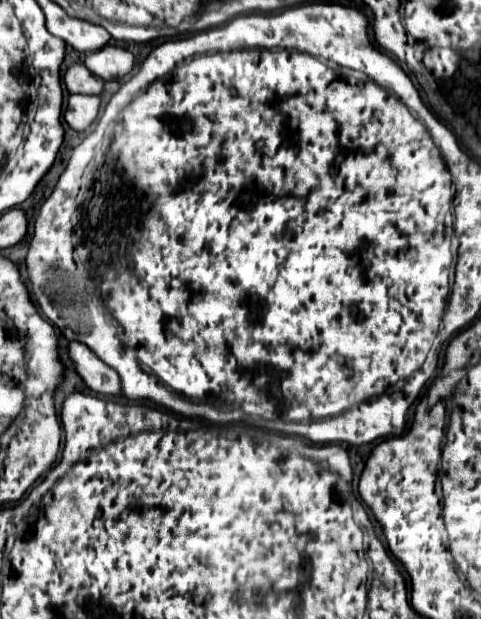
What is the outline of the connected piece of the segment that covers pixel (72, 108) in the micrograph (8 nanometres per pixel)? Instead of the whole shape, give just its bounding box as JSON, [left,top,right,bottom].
[63,94,99,132]

